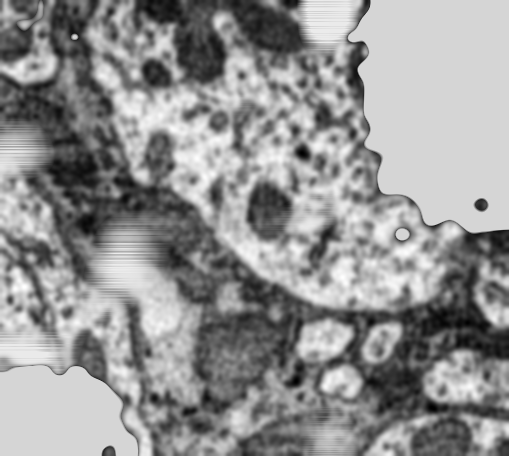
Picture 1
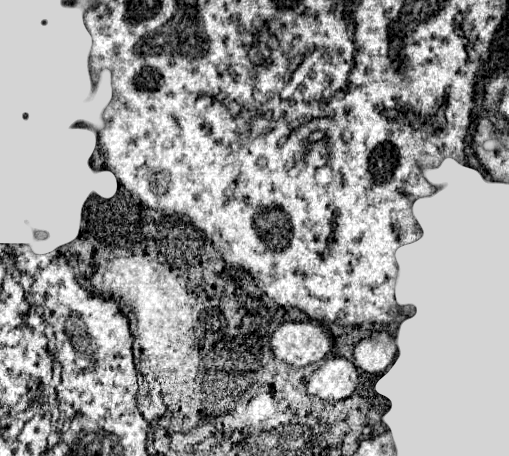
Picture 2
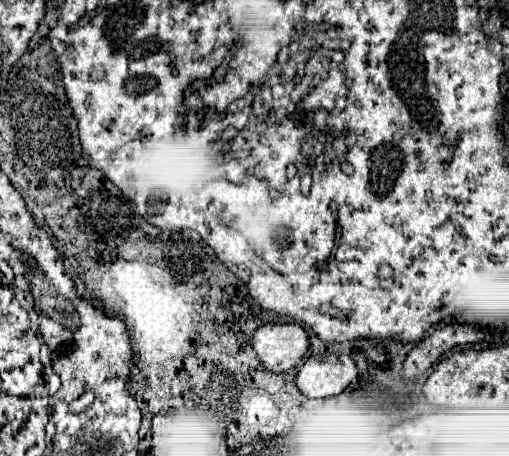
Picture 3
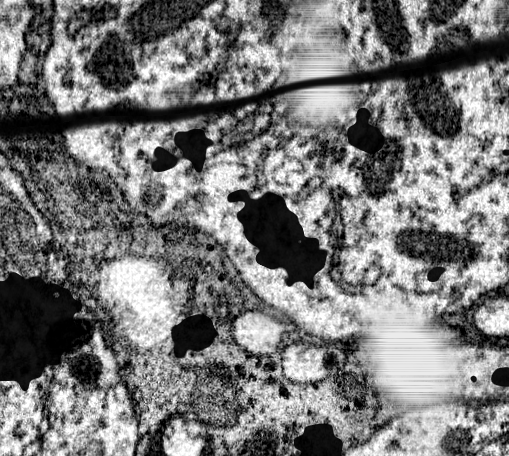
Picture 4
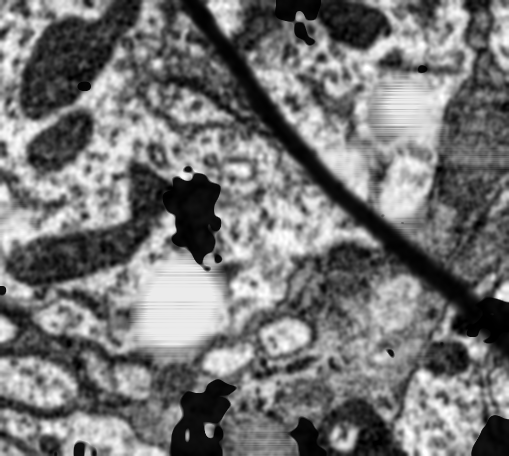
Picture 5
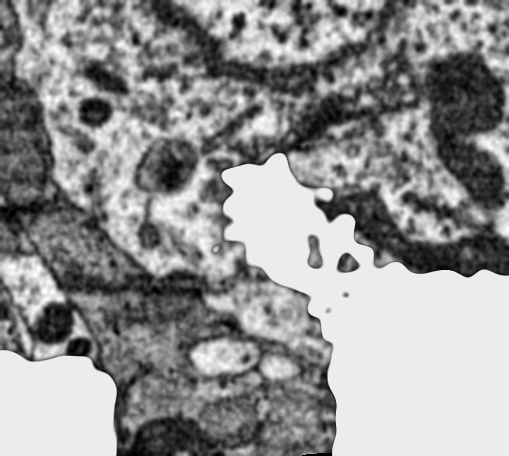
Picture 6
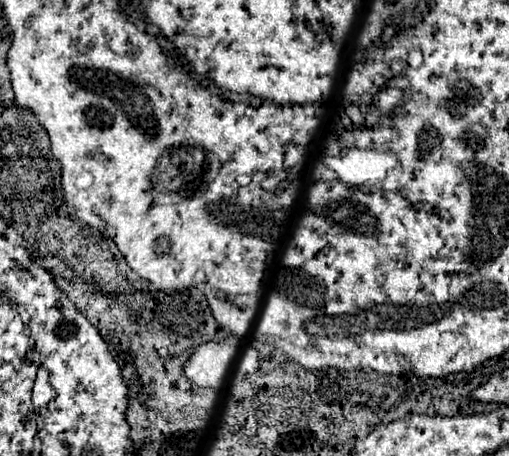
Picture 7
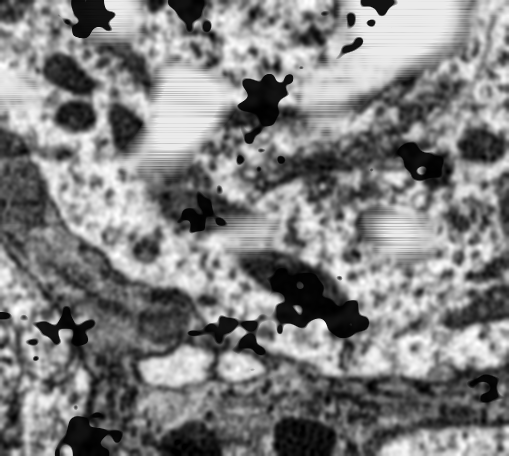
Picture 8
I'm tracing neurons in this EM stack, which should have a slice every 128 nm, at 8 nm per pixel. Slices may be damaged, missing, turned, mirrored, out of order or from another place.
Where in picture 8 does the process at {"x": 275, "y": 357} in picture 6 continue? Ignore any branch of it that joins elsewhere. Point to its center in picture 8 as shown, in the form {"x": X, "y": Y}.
{"x": 234, "y": 367}

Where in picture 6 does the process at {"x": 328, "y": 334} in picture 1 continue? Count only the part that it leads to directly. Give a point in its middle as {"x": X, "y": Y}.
{"x": 216, "y": 357}

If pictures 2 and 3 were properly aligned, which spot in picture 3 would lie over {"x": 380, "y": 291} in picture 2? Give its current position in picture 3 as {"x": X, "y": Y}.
{"x": 380, "y": 291}

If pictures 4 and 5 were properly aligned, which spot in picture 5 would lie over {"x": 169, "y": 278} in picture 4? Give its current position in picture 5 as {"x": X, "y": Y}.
{"x": 356, "y": 280}

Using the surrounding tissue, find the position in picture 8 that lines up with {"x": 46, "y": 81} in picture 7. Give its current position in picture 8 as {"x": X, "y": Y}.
{"x": 38, "y": 79}

